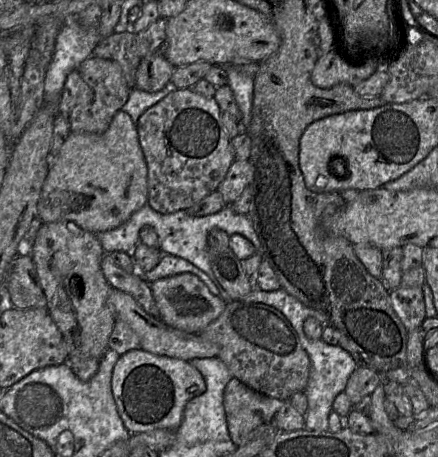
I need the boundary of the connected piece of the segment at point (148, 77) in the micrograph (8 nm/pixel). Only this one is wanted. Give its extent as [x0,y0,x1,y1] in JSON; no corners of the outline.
[136,57,175,93]

